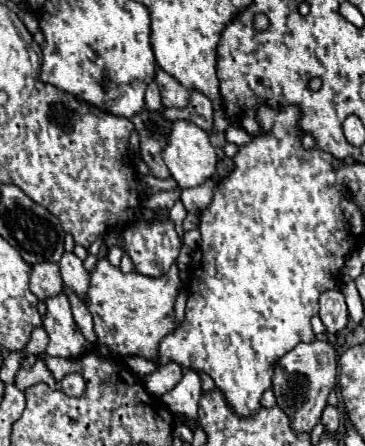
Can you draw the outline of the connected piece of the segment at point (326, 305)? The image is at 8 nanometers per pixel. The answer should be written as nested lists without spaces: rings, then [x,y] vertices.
[[[334,288],[334,290],[326,290],[320,296],[320,318],[326,326],[328,332],[340,332],[346,322],[348,322],[348,308],[344,302],[344,294]]]

